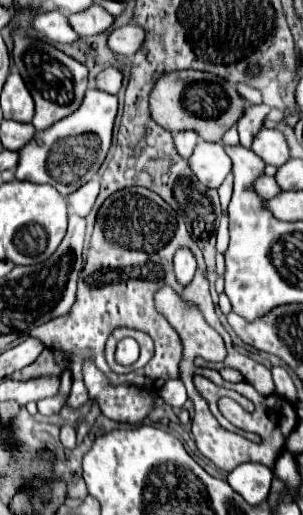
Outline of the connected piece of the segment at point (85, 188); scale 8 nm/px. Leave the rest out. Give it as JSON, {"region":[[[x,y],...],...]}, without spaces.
{"region":[[[91,179],[89,183],[81,185],[81,189],[73,191],[71,195],[67,195],[67,203],[71,205],[71,209],[73,209],[77,215],[85,217],[85,215],[91,211],[91,207],[93,207],[97,195],[99,195],[99,181],[97,181],[97,179]]]}

